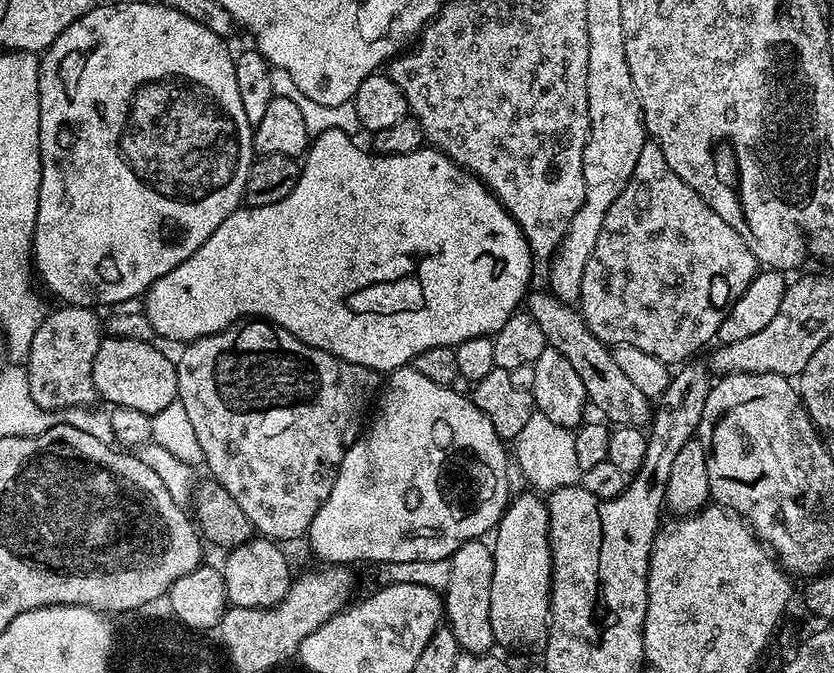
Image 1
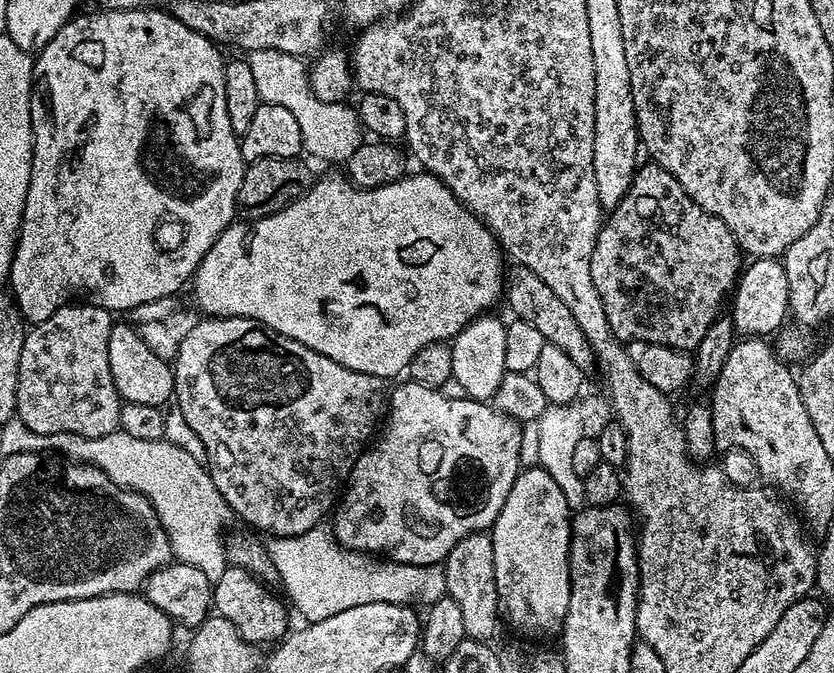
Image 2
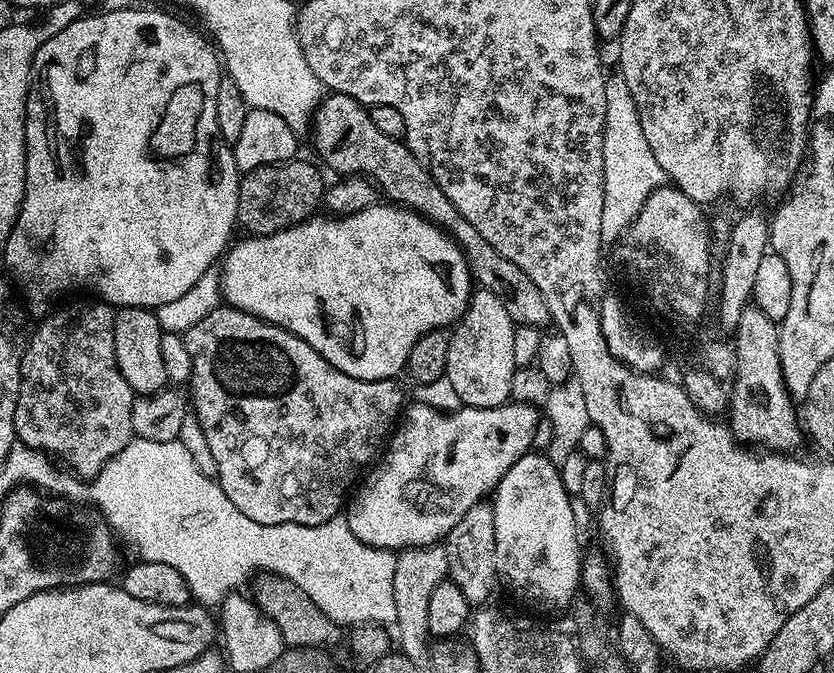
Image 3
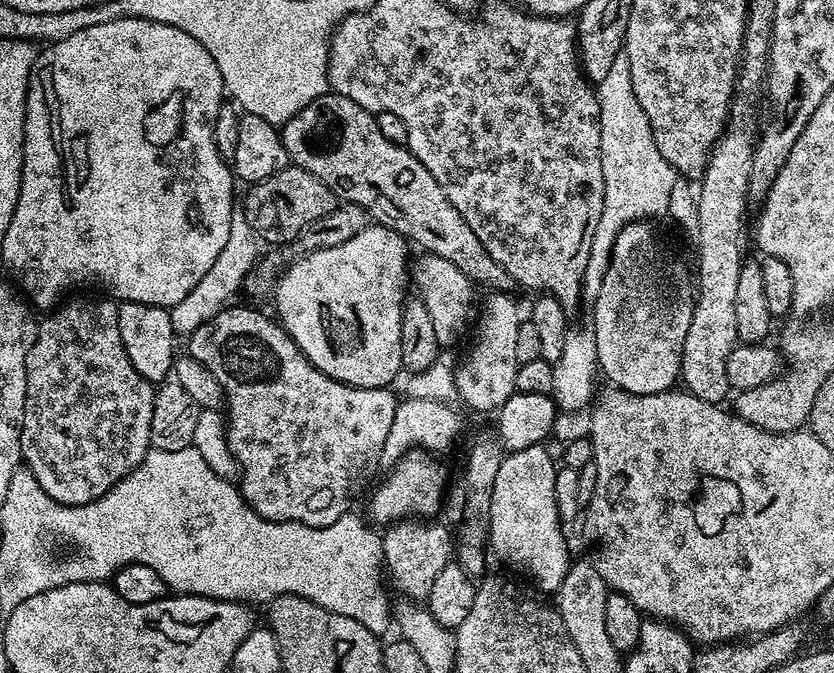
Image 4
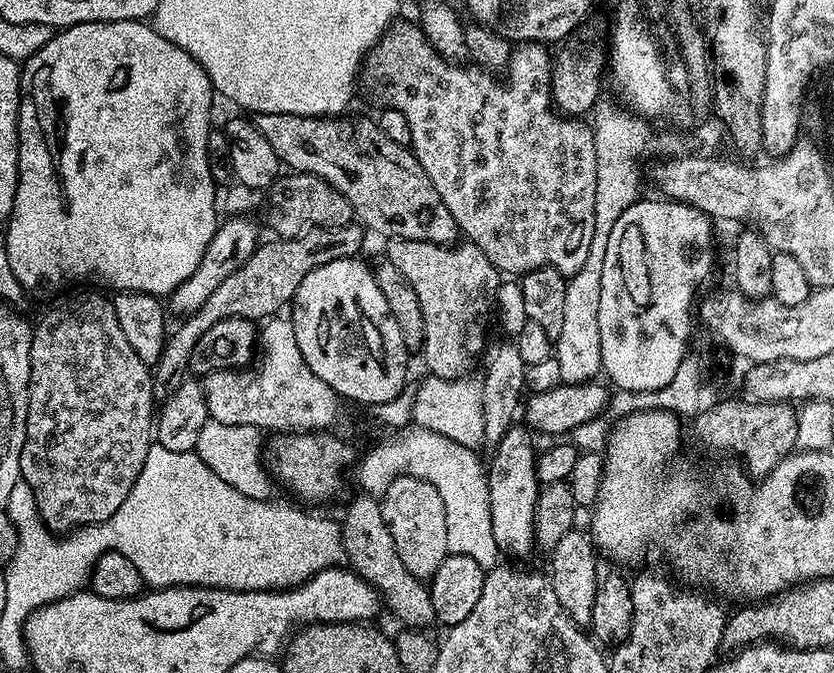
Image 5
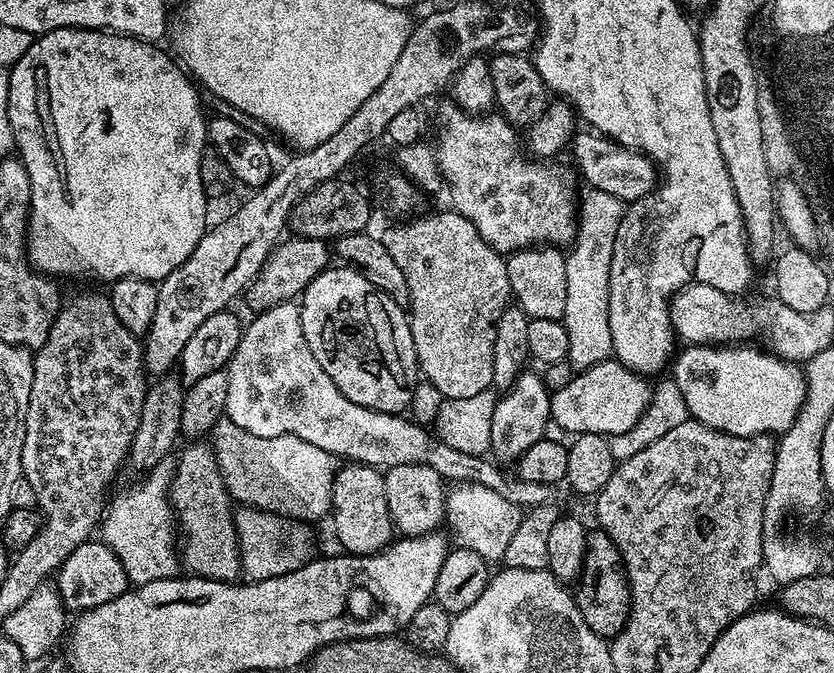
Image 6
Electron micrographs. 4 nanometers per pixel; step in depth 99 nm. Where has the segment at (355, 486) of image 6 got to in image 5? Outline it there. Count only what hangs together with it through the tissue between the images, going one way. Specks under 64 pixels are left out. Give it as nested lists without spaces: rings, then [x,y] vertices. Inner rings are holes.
[[[360,494],[348,504],[342,519],[344,552],[347,561],[363,580],[368,581],[382,597],[383,605],[389,608],[404,626],[432,626],[437,623],[434,606],[430,602],[429,585],[420,580],[398,558],[398,546],[390,538],[388,524],[382,518],[380,500],[375,496]]]

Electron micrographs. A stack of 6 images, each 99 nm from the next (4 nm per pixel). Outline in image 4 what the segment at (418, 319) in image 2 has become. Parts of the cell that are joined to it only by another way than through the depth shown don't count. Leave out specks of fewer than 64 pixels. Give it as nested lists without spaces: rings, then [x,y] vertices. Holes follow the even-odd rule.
[[[372,222],[354,234],[354,238],[342,242],[342,246],[304,252],[285,272],[283,269],[279,273],[274,287],[275,315],[302,354],[306,354],[308,361],[322,370],[322,374],[359,388],[387,388],[396,375],[401,375],[404,287],[410,284],[408,248],[409,241],[394,229]]]

